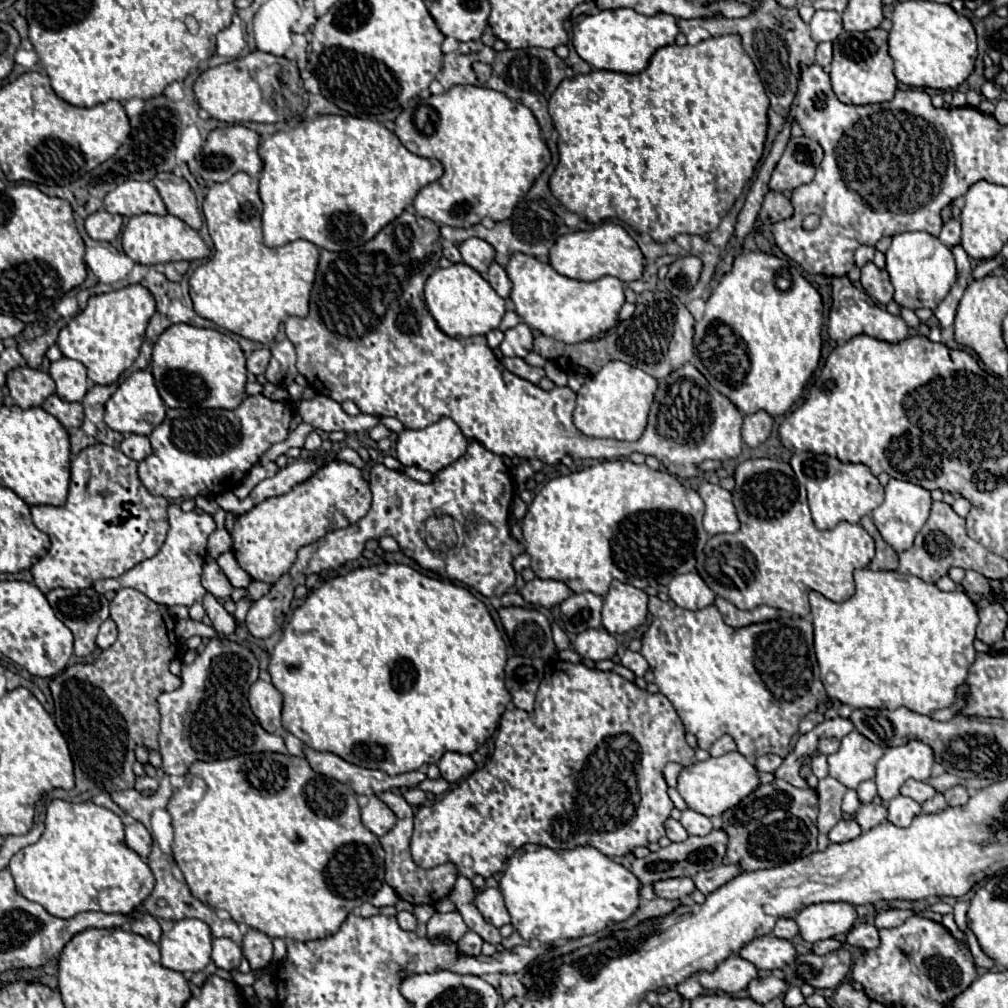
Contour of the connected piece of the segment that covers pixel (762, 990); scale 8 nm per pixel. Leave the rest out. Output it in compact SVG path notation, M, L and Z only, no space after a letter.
M766 976L766 978L756 978L748 984L748 996L758 1002L758 1004L768 1004L772 998L780 996L782 992L786 992L788 986L784 986L784 982L780 982L778 978Z

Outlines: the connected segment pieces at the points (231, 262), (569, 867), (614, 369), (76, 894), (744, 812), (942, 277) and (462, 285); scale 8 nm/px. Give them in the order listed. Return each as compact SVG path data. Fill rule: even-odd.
M244 172L234 174L228 182L214 184L204 198L202 212L206 216L208 232L216 250L214 256L190 276L190 296L194 302L194 310L202 318L208 318L234 334L240 334L264 346L272 344L274 336L278 334L278 326L286 320L286 316L304 318L309 313L310 290L314 284L320 256L318 248L308 240L294 240L279 248L269 248L260 242L262 202L258 196L258 178L252 178ZM244 206L250 206L252 214L244 214Z
M526 844L514 856L508 858L500 892L504 896L506 908L512 916L512 926L520 932L524 940L540 940L550 944L558 938L580 938L584 934L600 932L608 926L608 922L624 922L628 920L640 904L640 880L626 870L622 864L610 860L606 854L596 850L594 846L576 846L572 850L552 850L546 846Z
M608 362L598 374L588 378L578 392L578 406L574 410L574 426L594 438L616 438L634 442L642 436L646 418L654 400L658 380L644 370L626 362Z
M52 800L48 804L44 834L36 844L12 856L10 872L24 898L38 902L58 918L74 918L80 912L128 916L144 904L154 888L152 870L124 842L120 816L94 802L72 804Z
M780 778L770 784L760 784L744 802L722 814L722 830L730 836L724 864L740 864L744 870L762 870L806 858L816 852L816 816L816 790L800 790Z
M904 232L894 236L886 252L886 272L896 290L894 300L910 310L934 310L956 282L956 266L950 248L928 232Z
M458 262L450 268L436 268L434 274L426 280L424 296L430 314L434 316L440 330L452 338L468 338L468 336L484 336L490 330L498 328L506 308L504 298L500 298L492 286L468 264Z

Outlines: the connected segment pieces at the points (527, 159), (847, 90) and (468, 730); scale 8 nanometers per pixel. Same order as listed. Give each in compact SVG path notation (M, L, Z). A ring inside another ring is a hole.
M454 86L438 96L426 94L414 98L396 118L396 136L410 152L442 162L444 176L418 192L414 212L446 226L468 228L482 218L492 218L494 222L506 220L550 162L550 150L540 136L532 110L496 90L480 86Z
M882 28L868 32L842 32L834 40L834 60L830 68L832 88L844 104L876 104L892 100L896 92L896 76L888 54L888 32Z
M384 564L372 568L358 568L348 572L346 576L336 576L324 582L318 590L314 590L306 602L294 612L290 620L290 628L294 636L282 636L270 656L268 672L272 676L272 684L284 698L282 708L282 726L298 736L306 746L316 752L332 752L342 760L362 766L362 768L378 768L388 774L404 774L410 770L420 770L424 764L436 764L444 752L460 752L472 754L476 752L498 728L498 720L512 700L510 692L504 686L504 666L506 666L506 644L502 640L500 630L496 628L488 608L480 602L470 590L458 586L448 580L428 578L406 564Z

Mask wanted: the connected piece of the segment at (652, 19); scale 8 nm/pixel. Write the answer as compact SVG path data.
M616 8L616 10L602 10L592 16L584 16L572 30L572 46L576 54L598 70L612 70L624 74L640 74L652 54L674 42L678 34L676 18L670 14L656 14L644 16L632 8Z

